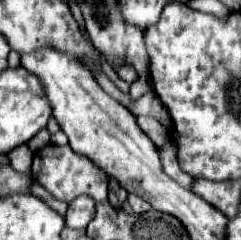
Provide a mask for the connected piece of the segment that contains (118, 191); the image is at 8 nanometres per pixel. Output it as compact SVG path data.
M111 179L109 181L109 201L115 205L115 207L121 207L121 203L127 199L127 191L115 181Z

